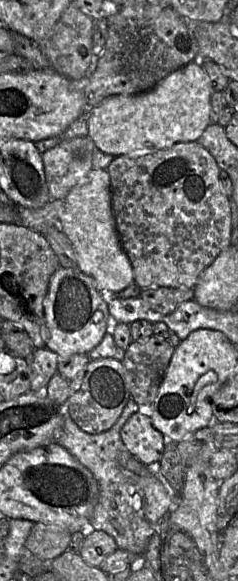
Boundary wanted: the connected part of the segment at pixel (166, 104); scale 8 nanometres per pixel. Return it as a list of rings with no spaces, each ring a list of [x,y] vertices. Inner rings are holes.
[[[190,62],[152,89],[135,95],[115,95],[86,110],[88,136],[97,149],[113,155],[153,152],[177,143],[197,141],[211,123],[210,79],[201,64]]]

